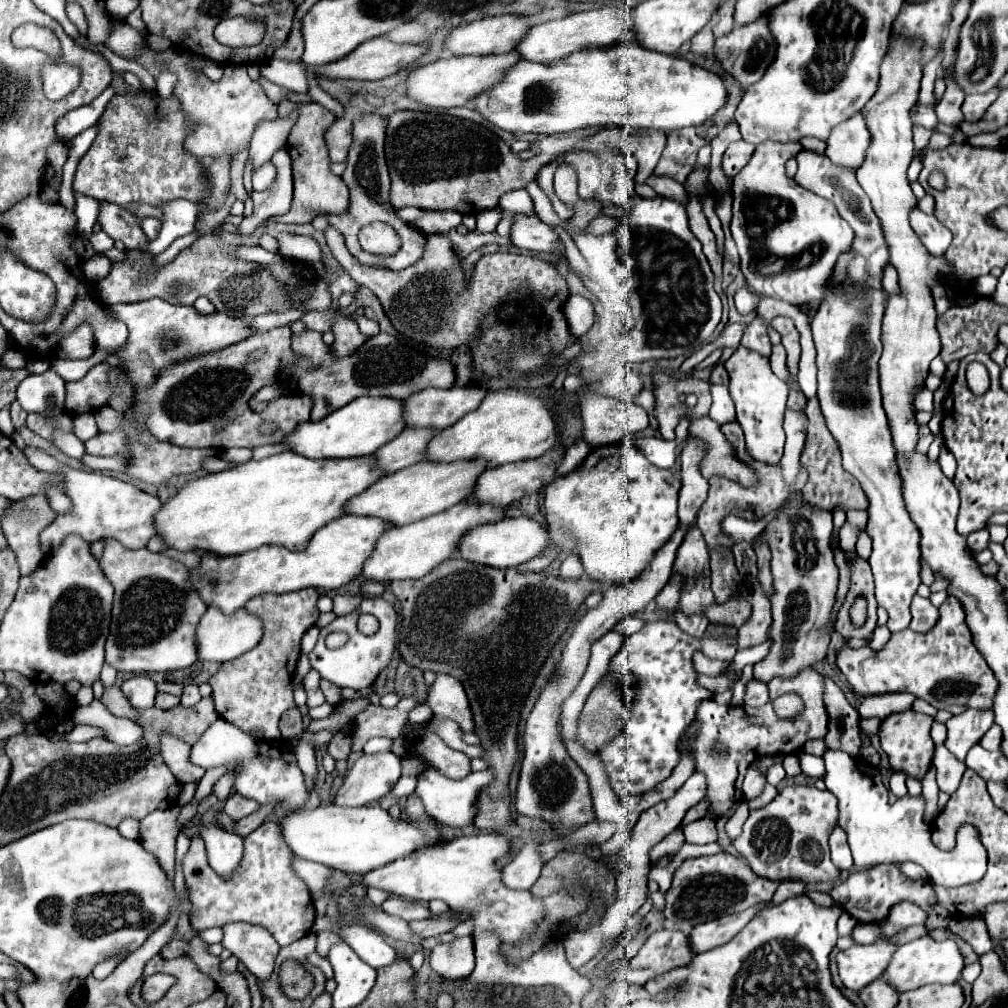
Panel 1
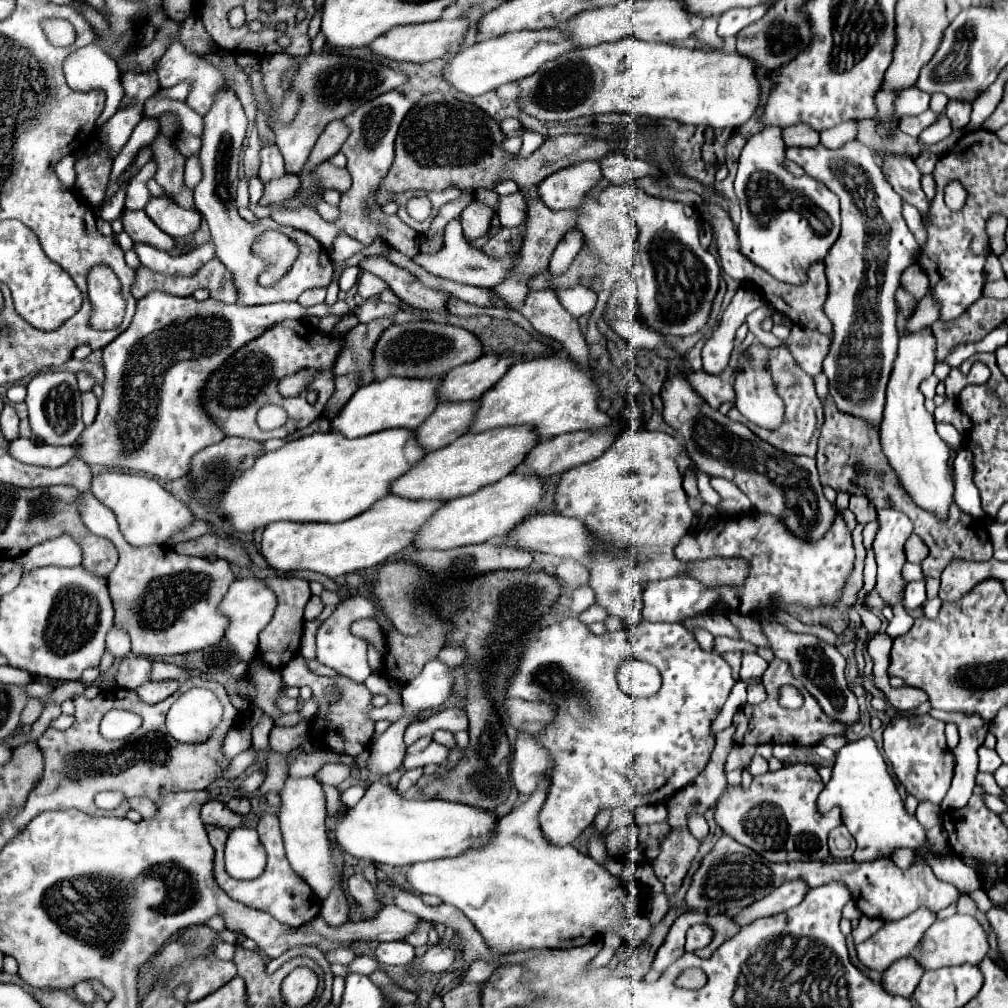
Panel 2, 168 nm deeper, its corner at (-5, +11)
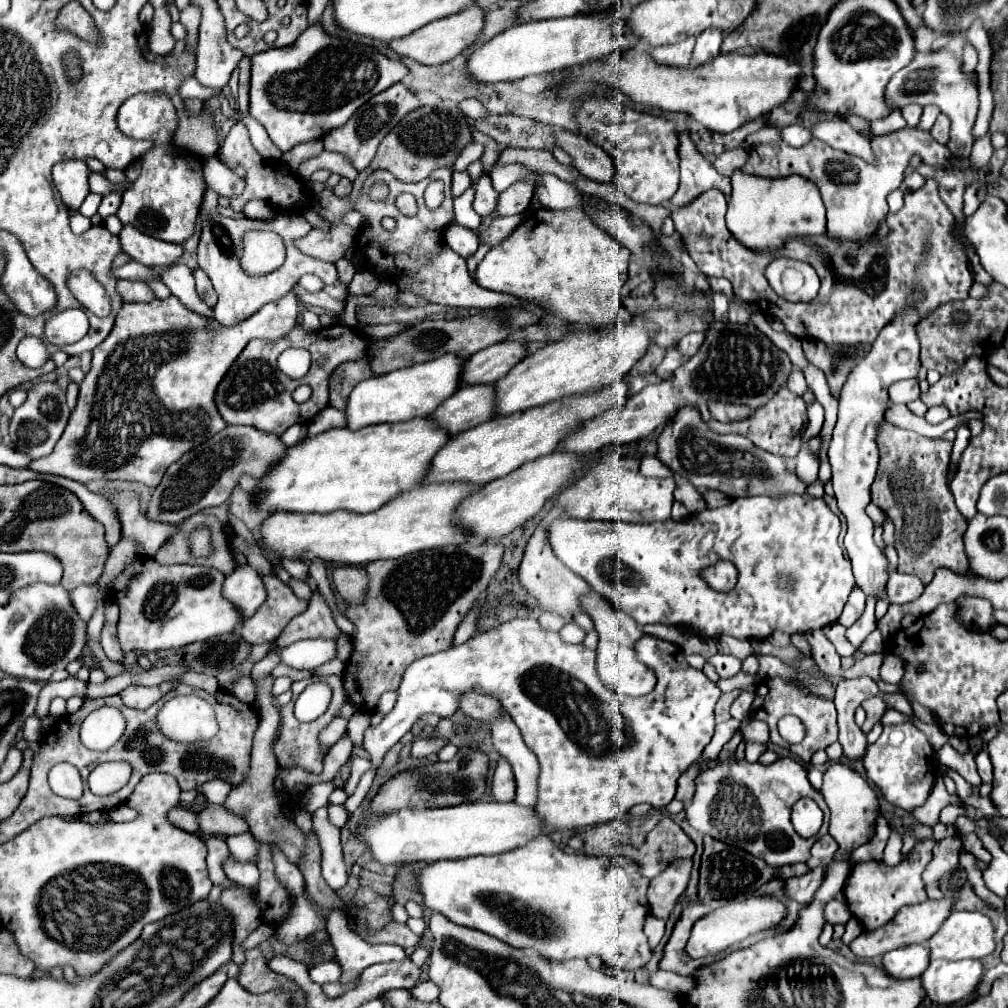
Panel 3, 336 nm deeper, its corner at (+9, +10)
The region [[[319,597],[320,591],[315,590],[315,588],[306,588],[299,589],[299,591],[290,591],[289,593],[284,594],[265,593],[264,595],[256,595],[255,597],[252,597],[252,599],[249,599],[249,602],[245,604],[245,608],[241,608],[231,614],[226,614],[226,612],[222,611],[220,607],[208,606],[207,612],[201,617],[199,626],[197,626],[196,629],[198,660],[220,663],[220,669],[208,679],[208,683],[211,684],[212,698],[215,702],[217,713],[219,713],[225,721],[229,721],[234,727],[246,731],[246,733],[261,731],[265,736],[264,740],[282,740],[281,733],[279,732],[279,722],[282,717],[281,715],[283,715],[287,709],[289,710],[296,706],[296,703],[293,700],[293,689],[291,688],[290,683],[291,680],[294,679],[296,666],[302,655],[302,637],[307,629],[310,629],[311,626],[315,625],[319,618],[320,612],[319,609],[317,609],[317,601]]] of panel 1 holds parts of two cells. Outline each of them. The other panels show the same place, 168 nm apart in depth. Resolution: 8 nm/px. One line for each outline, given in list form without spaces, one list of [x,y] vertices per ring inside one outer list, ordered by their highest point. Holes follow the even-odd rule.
[[[306,588],[284,594],[256,595],[245,604],[246,611],[261,618],[263,638],[247,653],[220,664],[220,669],[208,679],[217,713],[225,721],[246,733],[261,731],[264,740],[282,740],[279,722],[287,709],[296,706],[290,683],[302,655],[302,637],[319,618],[319,597],[320,591]]]
[[[208,606],[196,629],[198,660],[223,664],[253,649],[264,634],[261,618],[241,608],[226,614],[220,607]]]

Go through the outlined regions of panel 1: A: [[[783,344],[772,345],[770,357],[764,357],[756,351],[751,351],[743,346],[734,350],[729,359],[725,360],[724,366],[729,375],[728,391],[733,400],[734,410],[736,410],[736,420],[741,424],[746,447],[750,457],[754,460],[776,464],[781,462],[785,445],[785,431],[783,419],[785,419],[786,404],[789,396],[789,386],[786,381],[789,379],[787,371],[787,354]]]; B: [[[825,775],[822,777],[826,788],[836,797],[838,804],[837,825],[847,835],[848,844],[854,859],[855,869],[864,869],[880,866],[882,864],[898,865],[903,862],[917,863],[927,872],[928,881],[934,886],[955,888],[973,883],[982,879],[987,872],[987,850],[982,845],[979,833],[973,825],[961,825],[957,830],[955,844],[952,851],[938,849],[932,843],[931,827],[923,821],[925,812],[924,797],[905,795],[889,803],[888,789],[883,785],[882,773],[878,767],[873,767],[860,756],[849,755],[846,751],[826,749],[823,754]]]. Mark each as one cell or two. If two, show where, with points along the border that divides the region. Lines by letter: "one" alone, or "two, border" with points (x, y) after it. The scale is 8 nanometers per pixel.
A: two, border (770, 357), (768, 359), (770, 368), (785, 382)
B: one

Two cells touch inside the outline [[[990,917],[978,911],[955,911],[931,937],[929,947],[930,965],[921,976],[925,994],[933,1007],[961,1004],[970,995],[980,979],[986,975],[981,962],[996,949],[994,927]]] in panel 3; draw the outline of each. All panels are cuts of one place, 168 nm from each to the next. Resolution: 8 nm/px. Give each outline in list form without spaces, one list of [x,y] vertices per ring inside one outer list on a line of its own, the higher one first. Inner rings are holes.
[[[955,911],[931,937],[929,947],[930,960],[959,961],[964,959],[982,960],[996,949],[994,927],[990,917],[978,911]]]
[[[930,960],[921,981],[933,1007],[948,1006],[968,1001],[985,975],[981,960]]]

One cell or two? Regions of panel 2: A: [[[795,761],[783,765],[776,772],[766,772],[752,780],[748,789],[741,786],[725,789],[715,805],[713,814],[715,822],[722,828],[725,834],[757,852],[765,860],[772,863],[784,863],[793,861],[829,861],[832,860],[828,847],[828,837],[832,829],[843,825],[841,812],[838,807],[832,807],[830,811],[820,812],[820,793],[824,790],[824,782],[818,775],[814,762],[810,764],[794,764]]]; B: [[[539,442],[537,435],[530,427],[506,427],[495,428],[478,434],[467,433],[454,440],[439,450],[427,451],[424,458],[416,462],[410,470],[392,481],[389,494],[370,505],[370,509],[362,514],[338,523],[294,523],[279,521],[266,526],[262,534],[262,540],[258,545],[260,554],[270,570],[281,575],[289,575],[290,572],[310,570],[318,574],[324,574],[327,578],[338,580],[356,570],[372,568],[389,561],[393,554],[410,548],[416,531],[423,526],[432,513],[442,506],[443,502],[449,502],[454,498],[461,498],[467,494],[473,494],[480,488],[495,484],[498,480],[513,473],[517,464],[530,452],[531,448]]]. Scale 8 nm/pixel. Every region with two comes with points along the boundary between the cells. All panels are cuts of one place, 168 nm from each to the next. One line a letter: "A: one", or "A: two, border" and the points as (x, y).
A: one
B: two, border (389, 493), (407, 499), (439, 500), (442, 503)

